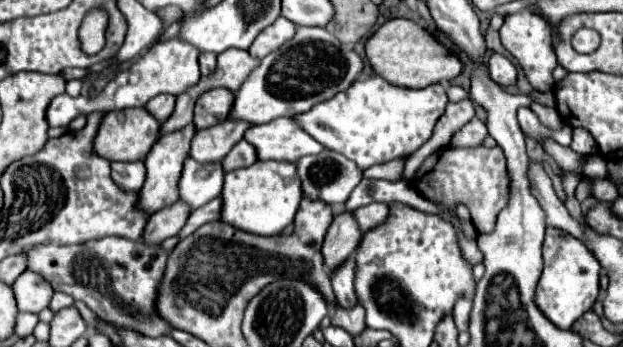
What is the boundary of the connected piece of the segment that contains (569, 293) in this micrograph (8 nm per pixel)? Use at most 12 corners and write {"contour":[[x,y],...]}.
{"contour":[[546,228],[536,306],[568,330],[598,298],[598,260]]}

